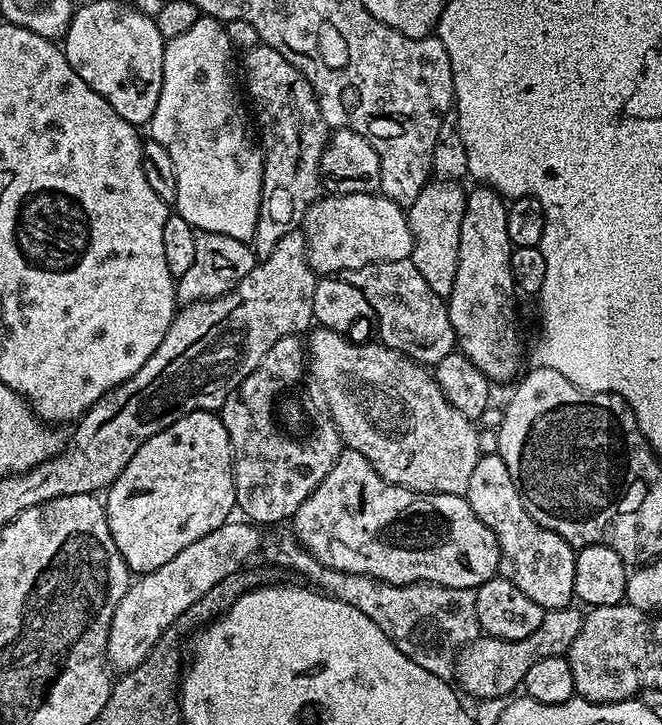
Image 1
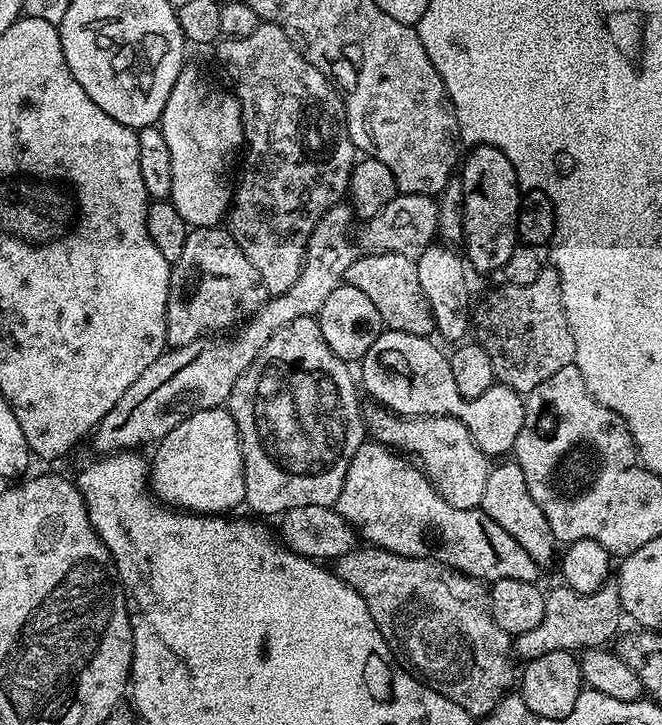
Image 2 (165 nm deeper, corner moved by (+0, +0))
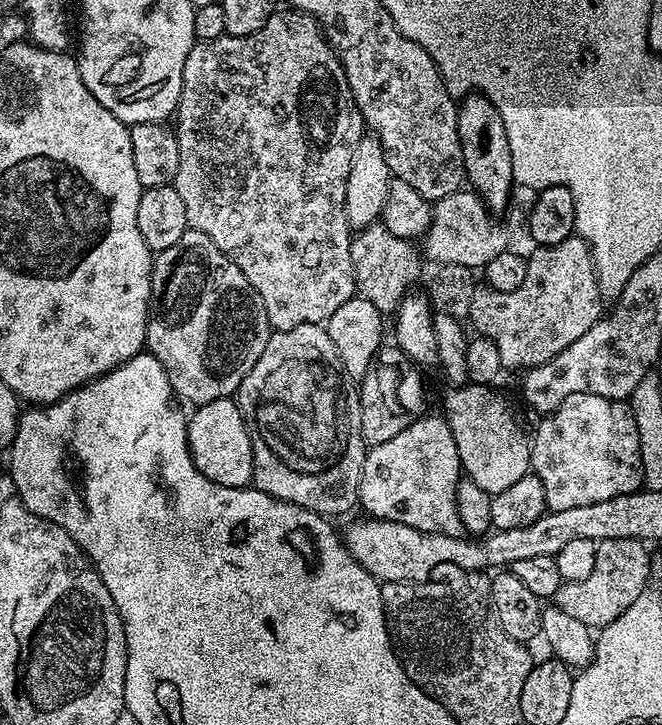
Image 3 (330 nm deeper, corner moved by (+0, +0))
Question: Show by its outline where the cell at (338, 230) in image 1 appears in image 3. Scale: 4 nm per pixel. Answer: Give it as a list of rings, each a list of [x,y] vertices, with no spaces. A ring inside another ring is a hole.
[[[461,190],[454,194],[446,194],[446,198],[432,204],[432,221],[422,233],[422,252],[433,260],[433,265],[458,264],[473,270],[483,269],[490,258],[498,258],[498,254],[509,251],[508,232],[500,224],[492,220],[487,206],[480,197],[471,190]]]

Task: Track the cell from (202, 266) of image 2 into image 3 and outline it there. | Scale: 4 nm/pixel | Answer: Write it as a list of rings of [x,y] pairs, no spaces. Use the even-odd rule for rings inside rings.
[[[189,228],[170,250],[155,253],[146,348],[158,362],[162,362],[172,391],[181,401],[189,400],[192,406],[199,406],[235,397],[242,386],[242,378],[246,378],[246,374],[254,370],[254,362],[262,358],[269,335],[262,298],[258,298],[254,286],[246,282],[246,274],[242,274],[242,270],[238,270],[238,266],[234,266],[234,262],[206,238],[206,234]]]

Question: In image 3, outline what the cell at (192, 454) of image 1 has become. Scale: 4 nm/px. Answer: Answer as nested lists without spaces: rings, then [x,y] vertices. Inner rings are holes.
[[[235,399],[215,400],[199,405],[193,416],[187,417],[188,449],[194,458],[194,466],[210,482],[218,482],[231,488],[246,488],[252,484],[254,454],[246,422],[240,413]]]

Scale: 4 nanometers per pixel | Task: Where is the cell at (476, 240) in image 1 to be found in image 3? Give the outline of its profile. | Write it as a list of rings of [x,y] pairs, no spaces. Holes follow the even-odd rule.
[[[469,94],[459,101],[456,117],[467,183],[487,206],[489,213],[497,214],[507,206],[514,189],[510,142],[506,142],[506,126],[502,126],[502,114],[498,114],[494,104],[485,96]]]

